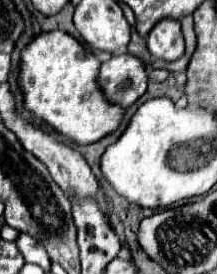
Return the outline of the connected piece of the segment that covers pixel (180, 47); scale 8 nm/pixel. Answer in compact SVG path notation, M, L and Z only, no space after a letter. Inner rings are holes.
M161 19L153 29L151 35L147 35L147 47L155 59L175 61L183 55L185 43L181 25L175 19Z

